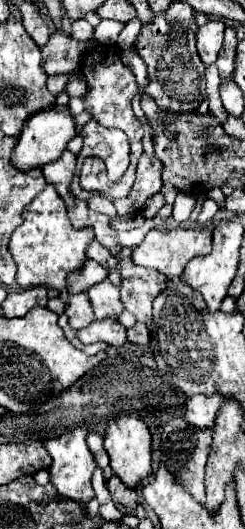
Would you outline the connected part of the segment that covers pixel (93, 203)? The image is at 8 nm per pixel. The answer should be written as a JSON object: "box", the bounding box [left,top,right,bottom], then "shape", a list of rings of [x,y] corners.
{"box":[88,195,116,217],"shape":[[[92,195],[92,197],[88,199],[88,207],[90,207],[92,211],[104,213],[104,215],[108,215],[108,217],[114,217],[114,215],[116,215],[112,201],[106,199],[106,197],[102,197],[102,195]]]}

